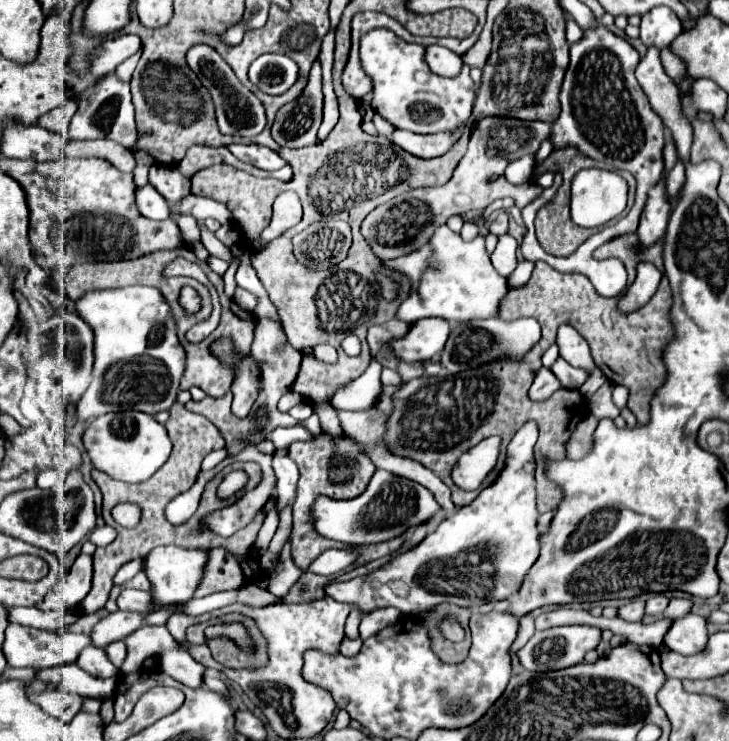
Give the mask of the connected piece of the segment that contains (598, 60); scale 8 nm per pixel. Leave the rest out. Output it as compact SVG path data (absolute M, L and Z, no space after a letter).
M599 26L595 30L583 30L585 38L577 44L571 44L571 62L565 72L565 80L561 86L561 114L553 122L551 138L555 148L565 148L565 146L577 146L587 154L589 158L595 158L599 162L607 162L609 166L615 166L619 170L627 170L635 176L637 180L637 204L629 210L625 218L621 218L617 224L599 230L575 254L567 258L555 258L547 254L541 244L535 238L533 232L533 220L539 212L541 206L551 202L555 192L563 183L562 176L555 174L553 186L547 188L537 200L533 200L529 206L523 208L523 222L527 226L527 234L521 242L521 254L529 262L547 262L559 272L581 272L588 277L595 290L601 296L617 296L627 288L627 272L623 264L617 260L605 260L598 265L597 260L593 260L593 250L599 248L603 242L609 242L613 236L635 232L639 224L639 214L645 206L647 192L651 186L663 176L663 146L665 146L665 126L659 122L659 116L651 110L647 96L643 94L637 78L635 78L635 68L639 64L639 54L637 50L623 38L615 36L609 32L605 26Z

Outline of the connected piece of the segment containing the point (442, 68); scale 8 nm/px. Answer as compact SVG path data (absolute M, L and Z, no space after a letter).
M427 46L427 64L435 74L447 76L447 78L459 76L463 68L461 56L443 46Z

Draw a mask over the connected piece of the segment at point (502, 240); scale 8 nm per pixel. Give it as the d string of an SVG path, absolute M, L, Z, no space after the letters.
M504 234L499 236L496 248L491 254L490 259L493 267L499 274L506 278L515 270L517 266L517 248L517 241L509 234Z

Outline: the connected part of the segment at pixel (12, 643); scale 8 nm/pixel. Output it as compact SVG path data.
M9 624L5 630L5 642L3 642L3 654L13 668L51 668L59 666L65 662L75 662L79 652L91 644L89 634L57 634L57 632L45 632L45 630L35 630L19 624Z

